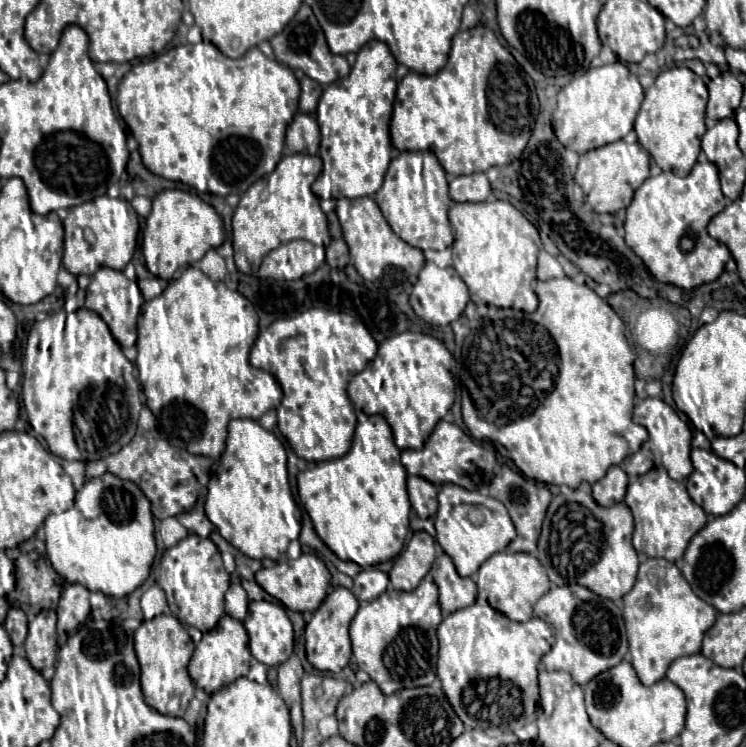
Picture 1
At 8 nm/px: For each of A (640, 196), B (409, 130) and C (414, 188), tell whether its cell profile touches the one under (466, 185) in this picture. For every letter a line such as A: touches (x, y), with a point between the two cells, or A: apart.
A: apart
B: touches (466, 174)
C: touches (449, 191)

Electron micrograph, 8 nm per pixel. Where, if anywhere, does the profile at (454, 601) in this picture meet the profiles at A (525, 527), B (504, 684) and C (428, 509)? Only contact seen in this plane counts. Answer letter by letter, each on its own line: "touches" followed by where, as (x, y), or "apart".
A: apart
B: touches (458, 609)
C: apart

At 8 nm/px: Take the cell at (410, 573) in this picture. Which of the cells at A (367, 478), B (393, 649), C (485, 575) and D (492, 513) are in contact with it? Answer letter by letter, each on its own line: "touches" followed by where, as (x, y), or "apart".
A: touches (402, 548)
B: touches (405, 590)
C: apart
D: touches (436, 543)

